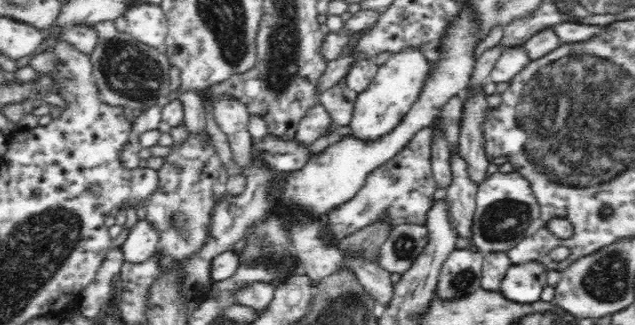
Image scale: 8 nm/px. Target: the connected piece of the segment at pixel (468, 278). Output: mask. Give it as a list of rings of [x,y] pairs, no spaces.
[[[477,248],[455,249],[445,259],[436,292],[440,296],[465,296],[481,288],[484,252]]]

